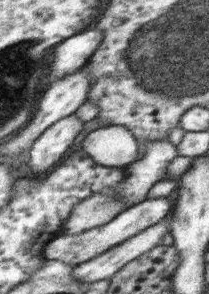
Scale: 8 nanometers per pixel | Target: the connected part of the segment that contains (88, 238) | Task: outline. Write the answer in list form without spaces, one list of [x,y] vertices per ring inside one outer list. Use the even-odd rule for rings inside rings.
[[[167,197],[146,198],[143,202],[134,204],[117,214],[109,224],[85,230],[85,232],[75,234],[75,236],[59,236],[59,238],[55,236],[45,245],[44,257],[46,260],[60,260],[65,264],[76,267],[78,264],[83,264],[83,262],[103,255],[103,253],[113,249],[113,246],[117,246],[117,244],[121,244],[121,242],[127,241],[127,239],[143,233],[145,229],[163,221],[171,212],[172,206]]]

